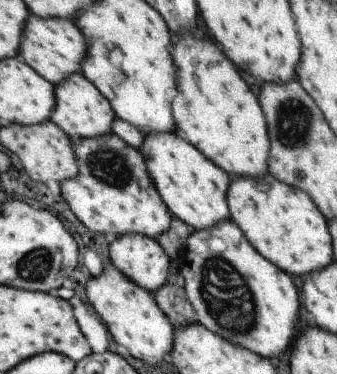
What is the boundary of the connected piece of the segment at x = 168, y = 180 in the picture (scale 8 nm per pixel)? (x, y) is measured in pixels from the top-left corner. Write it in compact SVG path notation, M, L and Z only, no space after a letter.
M177 131L151 132L138 148L145 158L148 174L171 214L190 228L202 230L230 219L226 193L230 176L204 156Z

